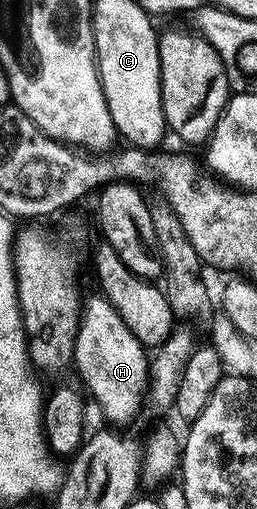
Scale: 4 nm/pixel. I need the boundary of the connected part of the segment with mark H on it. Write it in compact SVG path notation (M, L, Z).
M97 293L83 300L80 313L80 324L76 334L76 344L72 354L72 363L78 374L84 378L84 383L88 386L87 394L96 398L96 403L100 406L100 411L109 419L109 424L124 425L136 415L136 410L146 403L146 392L148 391L148 368L150 366L150 355L143 343L130 333L126 327L126 321L118 315L118 309L114 307L107 296L103 293Z

